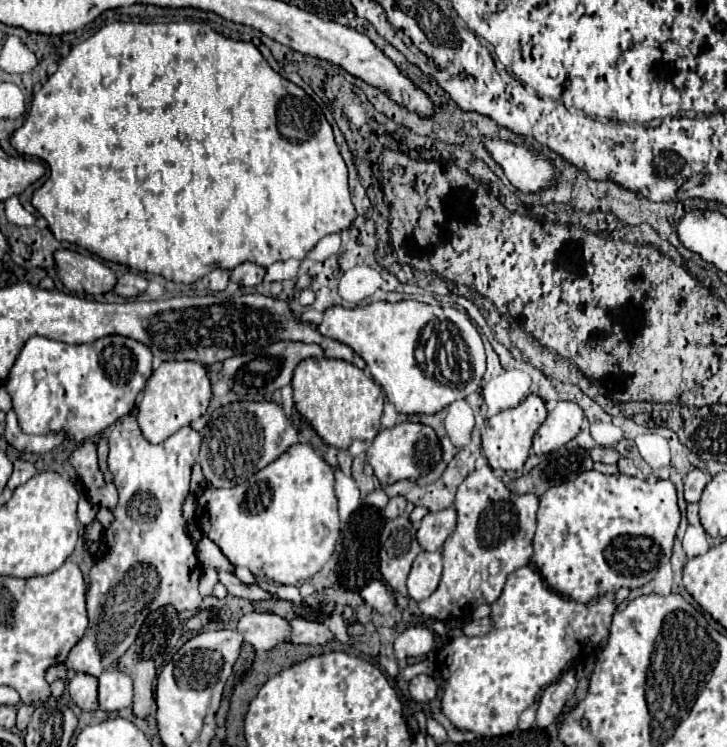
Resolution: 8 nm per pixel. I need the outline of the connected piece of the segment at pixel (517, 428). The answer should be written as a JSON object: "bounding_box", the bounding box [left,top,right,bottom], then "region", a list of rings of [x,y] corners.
{"bounding_box":[482,394,548,472],"region":[[[528,394],[526,400],[522,400],[516,408],[502,410],[496,416],[492,416],[486,424],[486,432],[482,436],[482,452],[488,458],[488,464],[494,470],[512,470],[520,472],[524,468],[524,462],[530,456],[532,438],[536,430],[544,424],[548,416],[548,410],[544,406],[544,400],[538,394]]]}

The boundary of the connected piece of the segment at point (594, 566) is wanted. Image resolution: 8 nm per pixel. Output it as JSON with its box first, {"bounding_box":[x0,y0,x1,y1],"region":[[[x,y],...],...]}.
{"bounding_box":[532,472,680,604],"region":[[[584,472],[580,474],[576,480],[572,482],[564,482],[560,486],[554,486],[554,488],[548,488],[542,496],[540,496],[540,510],[538,510],[538,528],[536,528],[536,536],[534,536],[534,556],[532,556],[532,562],[536,566],[536,570],[540,572],[540,576],[544,578],[544,582],[558,594],[562,596],[568,596],[570,600],[576,600],[576,602],[582,602],[582,604],[590,604],[592,600],[604,596],[604,594],[612,594],[616,592],[618,588],[640,588],[644,586],[646,582],[650,582],[656,574],[656,570],[666,564],[670,560],[670,554],[672,554],[672,544],[674,544],[674,538],[676,538],[676,530],[678,530],[678,524],[680,524],[680,510],[678,510],[678,504],[676,504],[676,488],[672,486],[672,482],[668,480],[640,480],[636,476],[624,476],[624,474],[614,474],[614,476],[606,476],[606,474],[600,474],[600,472]]]}

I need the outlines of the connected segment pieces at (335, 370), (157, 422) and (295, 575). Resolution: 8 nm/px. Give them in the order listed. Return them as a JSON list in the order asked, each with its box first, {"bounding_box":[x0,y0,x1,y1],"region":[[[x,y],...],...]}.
[{"bounding_box":[292,358,384,450],"region":[[[308,358],[296,366],[292,388],[296,410],[312,424],[324,444],[346,450],[354,440],[370,442],[378,434],[384,410],[384,392],[370,376],[350,362]]]},{"bounding_box":[138,362,210,444],"region":[[[162,362],[150,376],[144,388],[144,398],[138,404],[138,426],[150,444],[160,444],[192,420],[200,418],[210,404],[210,380],[198,362]]]},{"bounding_box":[198,444,340,584],"region":[[[294,444],[294,446],[288,448],[276,462],[268,464],[264,470],[260,470],[258,474],[254,474],[252,478],[248,478],[248,482],[244,482],[244,484],[240,484],[240,486],[234,486],[234,488],[230,488],[230,490],[224,490],[224,488],[206,488],[206,490],[202,492],[202,496],[198,498],[198,502],[200,502],[200,504],[198,504],[198,522],[200,522],[200,528],[202,528],[202,532],[204,532],[208,538],[212,538],[212,540],[220,546],[220,550],[226,554],[226,558],[228,558],[234,566],[244,566],[244,568],[248,568],[254,576],[264,578],[264,580],[270,580],[270,582],[274,582],[274,584],[298,584],[298,582],[308,580],[310,576],[314,576],[314,574],[330,560],[330,556],[332,556],[332,552],[334,552],[334,548],[336,548],[336,542],[340,540],[340,518],[338,518],[336,494],[334,494],[334,472],[332,472],[332,468],[322,460],[322,456],[318,456],[318,454],[312,450],[310,444]]]}]

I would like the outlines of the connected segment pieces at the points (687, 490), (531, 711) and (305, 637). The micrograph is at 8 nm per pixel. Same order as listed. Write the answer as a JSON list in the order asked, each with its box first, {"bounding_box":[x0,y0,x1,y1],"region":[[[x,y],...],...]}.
[{"bounding_box":[684,470,708,502],"region":[[[692,470],[684,480],[684,500],[698,502],[706,484],[708,484],[708,476],[702,470]]]},{"bounding_box":[519,700,540,731],"region":[[[537,700],[533,705],[527,708],[519,717],[519,729],[526,731],[535,726],[536,710],[540,701]]]},{"bounding_box":[290,618,334,644],"region":[[[306,618],[292,620],[290,642],[294,642],[294,644],[326,644],[328,640],[334,640],[334,632],[328,630],[322,622],[306,620]]]}]

